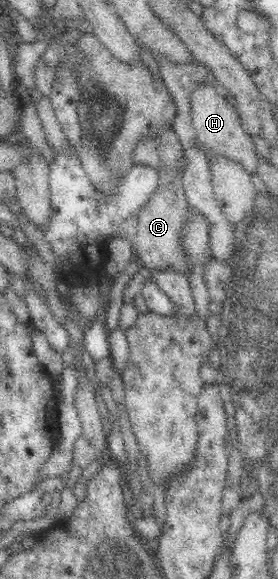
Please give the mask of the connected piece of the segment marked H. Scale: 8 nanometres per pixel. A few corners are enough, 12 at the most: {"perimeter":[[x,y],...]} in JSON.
{"perimeter":[[218,86],[191,96],[191,124],[208,164],[256,170],[253,137]]}

